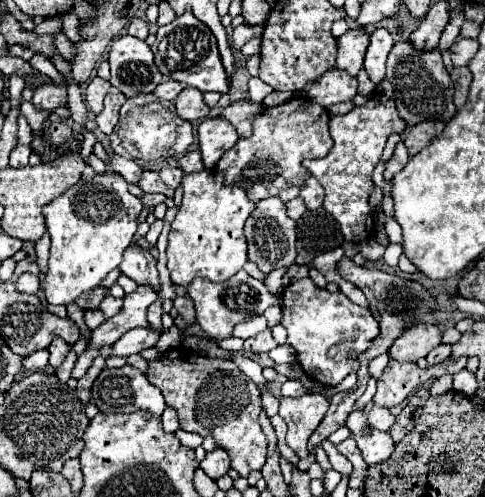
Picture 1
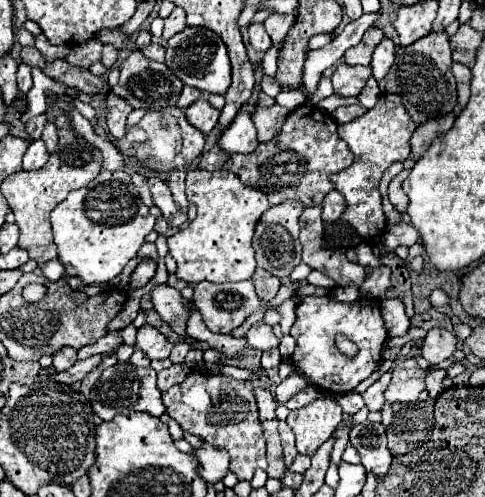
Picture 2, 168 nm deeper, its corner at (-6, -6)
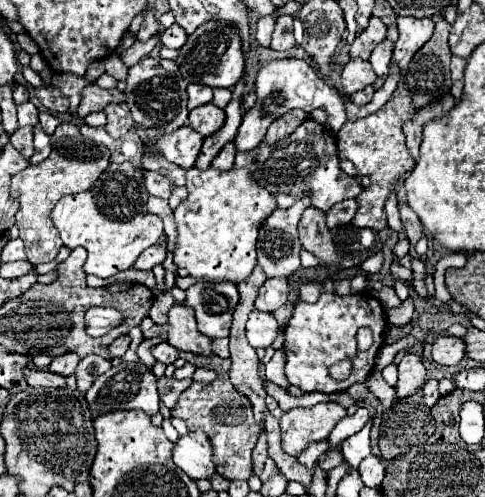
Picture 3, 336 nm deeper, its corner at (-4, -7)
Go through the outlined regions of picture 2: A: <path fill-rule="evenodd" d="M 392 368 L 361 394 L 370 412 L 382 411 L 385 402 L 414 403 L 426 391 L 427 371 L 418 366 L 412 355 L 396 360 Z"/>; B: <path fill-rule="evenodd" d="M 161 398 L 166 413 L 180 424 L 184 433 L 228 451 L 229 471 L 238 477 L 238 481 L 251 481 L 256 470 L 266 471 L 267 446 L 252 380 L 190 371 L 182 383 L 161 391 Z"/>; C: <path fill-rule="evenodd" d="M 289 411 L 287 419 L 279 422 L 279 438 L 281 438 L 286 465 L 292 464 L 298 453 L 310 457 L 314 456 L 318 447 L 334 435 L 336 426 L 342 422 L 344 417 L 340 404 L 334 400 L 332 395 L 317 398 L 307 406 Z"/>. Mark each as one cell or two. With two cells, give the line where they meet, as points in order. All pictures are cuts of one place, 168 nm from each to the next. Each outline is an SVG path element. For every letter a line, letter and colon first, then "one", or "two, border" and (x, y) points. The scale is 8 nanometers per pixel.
A: two, border (391, 371), (389, 383), (383, 391), (385, 401)
B: one
C: two, border (285, 420), (294, 434), (294, 444), (298, 452)

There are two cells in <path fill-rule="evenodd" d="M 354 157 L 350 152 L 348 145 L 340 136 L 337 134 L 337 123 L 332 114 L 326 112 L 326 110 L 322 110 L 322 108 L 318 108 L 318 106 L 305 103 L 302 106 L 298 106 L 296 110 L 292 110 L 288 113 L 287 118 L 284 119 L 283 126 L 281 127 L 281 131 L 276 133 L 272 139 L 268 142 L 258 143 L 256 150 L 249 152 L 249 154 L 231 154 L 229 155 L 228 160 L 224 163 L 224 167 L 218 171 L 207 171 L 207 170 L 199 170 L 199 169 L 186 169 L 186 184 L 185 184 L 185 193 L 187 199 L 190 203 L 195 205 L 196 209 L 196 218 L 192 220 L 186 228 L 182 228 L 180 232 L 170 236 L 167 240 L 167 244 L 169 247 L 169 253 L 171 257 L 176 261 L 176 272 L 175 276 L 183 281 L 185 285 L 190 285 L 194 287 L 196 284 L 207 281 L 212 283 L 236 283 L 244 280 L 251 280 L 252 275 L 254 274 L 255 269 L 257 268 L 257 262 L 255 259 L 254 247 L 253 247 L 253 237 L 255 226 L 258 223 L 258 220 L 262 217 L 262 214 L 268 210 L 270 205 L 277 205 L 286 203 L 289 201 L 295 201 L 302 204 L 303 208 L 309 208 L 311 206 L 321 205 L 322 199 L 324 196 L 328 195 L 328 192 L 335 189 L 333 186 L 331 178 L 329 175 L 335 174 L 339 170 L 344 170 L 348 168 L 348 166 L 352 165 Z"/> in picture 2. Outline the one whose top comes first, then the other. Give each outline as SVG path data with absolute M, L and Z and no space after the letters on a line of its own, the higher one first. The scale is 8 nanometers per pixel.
M305 103L288 113L281 131L276 133L270 141L258 143L256 150L249 152L249 154L229 155L223 169L236 174L242 183L252 186L255 190L260 190L267 196L271 205L295 201L302 204L303 208L309 208L321 205L324 196L335 189L329 175L348 168L352 165L353 160L354 157L348 145L337 134L337 123L332 114L314 104Z
M224 169L186 171L185 193L197 209L196 218L167 239L169 253L176 261L175 276L192 287L202 281L236 283L251 280L257 268L253 247L254 231L258 220L271 205L267 196L242 183L236 174Z

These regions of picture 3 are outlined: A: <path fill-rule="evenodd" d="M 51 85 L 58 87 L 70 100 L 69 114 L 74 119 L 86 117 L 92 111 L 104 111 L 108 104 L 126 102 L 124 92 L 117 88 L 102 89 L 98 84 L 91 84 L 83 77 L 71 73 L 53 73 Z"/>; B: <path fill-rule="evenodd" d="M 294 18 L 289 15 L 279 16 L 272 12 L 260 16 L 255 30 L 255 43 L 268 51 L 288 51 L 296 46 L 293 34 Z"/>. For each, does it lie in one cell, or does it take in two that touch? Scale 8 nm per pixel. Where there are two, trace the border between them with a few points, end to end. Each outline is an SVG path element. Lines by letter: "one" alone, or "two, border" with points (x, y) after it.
A: two, border (91, 84), (81, 93), (78, 106), (79, 115)
B: two, border (279, 16), (274, 25), (268, 49)

